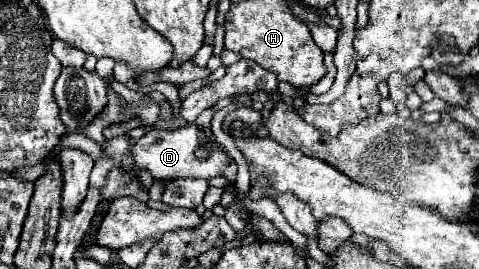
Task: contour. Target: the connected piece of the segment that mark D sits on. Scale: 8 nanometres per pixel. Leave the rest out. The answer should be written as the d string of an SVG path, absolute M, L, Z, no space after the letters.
M190 124L184 128L178 128L174 132L162 132L162 130L152 130L148 134L144 134L138 144L132 148L132 158L136 162L136 168L144 168L152 174L152 178L156 180L166 180L166 178L212 178L212 176L220 176L222 170L228 166L228 154L222 152L220 148L216 148L214 144L208 146L206 150L210 152L208 160L198 160L194 156L194 150L200 146L200 126L198 124Z

